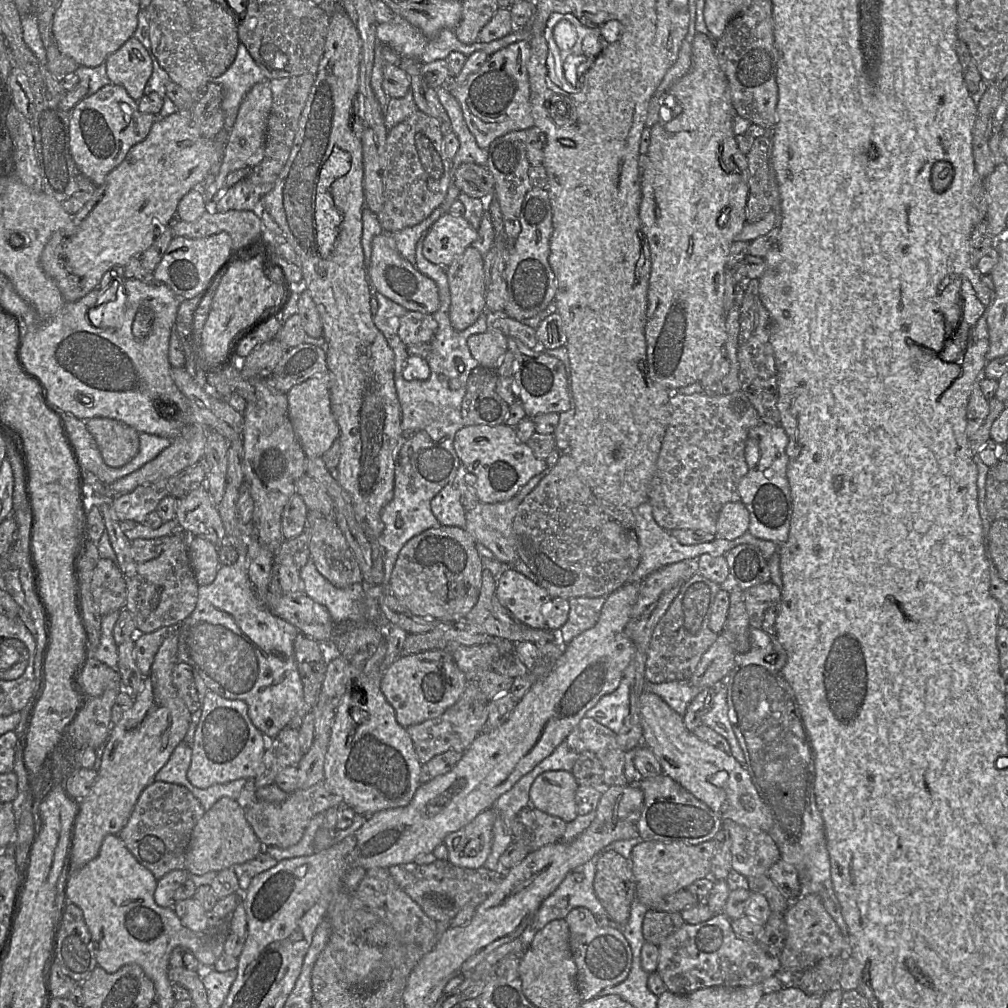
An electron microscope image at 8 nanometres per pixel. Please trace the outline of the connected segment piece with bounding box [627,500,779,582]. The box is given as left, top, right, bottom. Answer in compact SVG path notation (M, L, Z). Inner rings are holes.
M648 500L633 509L632 513L635 518L634 534L640 546L640 560L638 566L627 582L641 582L648 574L658 570L659 568L685 559L698 559L702 554L709 554L714 557L725 556L729 550L740 544L750 544L758 547L766 560L768 560L774 553L778 552L779 549L779 546L775 543L768 540L755 538L748 531L734 540L726 540L720 537L715 537L715 539L711 542L683 545L679 543L669 531L664 530L656 523L652 515L651 504Z

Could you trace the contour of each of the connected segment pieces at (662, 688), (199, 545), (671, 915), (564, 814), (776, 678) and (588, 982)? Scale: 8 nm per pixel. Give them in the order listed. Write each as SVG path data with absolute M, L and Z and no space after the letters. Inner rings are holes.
M678 680L663 683L645 681L643 690L658 695L672 710L683 716L690 702L703 689L691 685L688 680Z
M190 537L188 554L198 585L211 584L215 580L220 565L222 565L218 556L218 547L201 537Z
M648 909L642 925L643 937L646 942L659 946L669 935L680 929L684 923L680 912Z
M571 771L542 772L530 787L530 805L568 823L578 816L575 801L578 786Z
M750 627L750 644L747 653L735 653L734 667L727 676L728 717L744 753L751 781L771 813L772 826L769 834L780 852L781 859L795 867L801 886L801 896L818 895L842 935L846 936L848 928L834 892L824 823L815 800L813 766L806 747L807 734L795 695L781 673L774 669L772 662L765 660L766 655L774 654L770 636L761 628Z
M585 907L573 909L565 918L569 926L569 944L577 967L577 988L583 1002L590 1001L608 987L622 983L632 966L631 947L621 928L610 925L599 927L594 914Z

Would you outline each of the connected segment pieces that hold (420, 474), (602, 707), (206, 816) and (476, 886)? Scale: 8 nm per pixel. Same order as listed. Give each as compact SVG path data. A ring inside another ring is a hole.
M425 234L420 237L416 244L415 267L436 283L440 298L440 307L432 314L438 323L438 329L431 341L431 352L427 357L430 368L428 379L407 381L404 378L403 372L409 358L406 345L397 345L393 342L392 334L381 321L381 310L379 308L373 316L375 326L382 332L394 352L395 387L401 405L401 432L394 460L393 497L380 513L384 529L378 538L378 542L385 551L384 577L382 583L378 586L365 586L363 597L365 618L376 624L379 624L382 617L378 600L384 592L387 592L398 553L414 536L427 529L441 526L431 511L431 500L445 485L451 484L461 465L453 442L456 432L465 427L461 415L462 400L466 393L469 375L479 365L471 355L467 340L472 335L482 334L488 330L488 312L483 312L473 325L463 331L457 331L452 327L449 315L451 298L446 268L433 264L424 257L422 248ZM454 378L459 378L461 388L452 389L450 387L450 381Z
M623 677L618 687L601 697L596 705L586 712L585 716L593 718L617 734L630 713L629 696L628 679Z
M222 797L205 811L193 828L185 854L184 869L197 876L208 872L220 872L256 858L263 850L264 846L255 835L237 801Z
M438 860L430 864L414 862L397 864L388 872L407 895L410 896L435 921L451 920L467 904L479 905L499 887L506 871L492 871L484 866L477 869L458 867L448 860Z

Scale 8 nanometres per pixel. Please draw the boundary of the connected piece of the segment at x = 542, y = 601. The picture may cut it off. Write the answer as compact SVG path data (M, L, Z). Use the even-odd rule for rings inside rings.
M505 569L496 579L495 595L519 622L531 628L546 627L546 609L553 598L525 575Z

